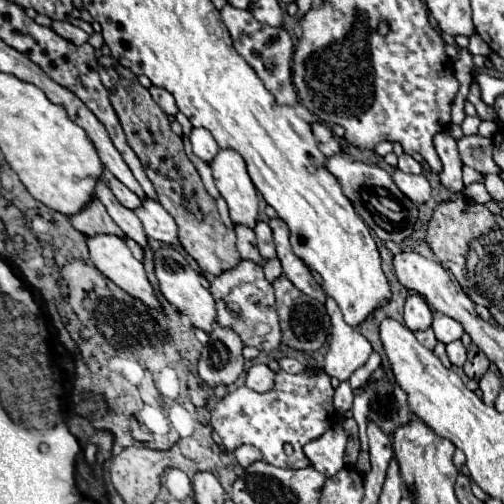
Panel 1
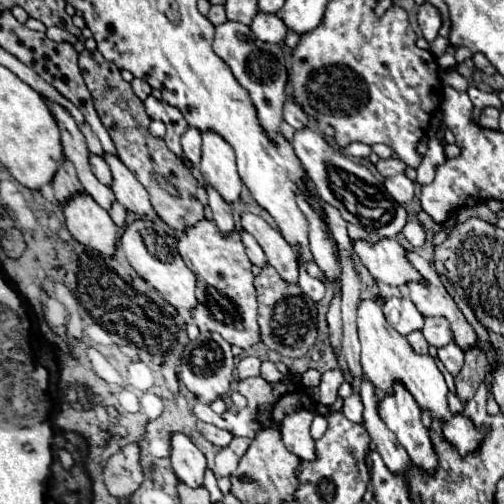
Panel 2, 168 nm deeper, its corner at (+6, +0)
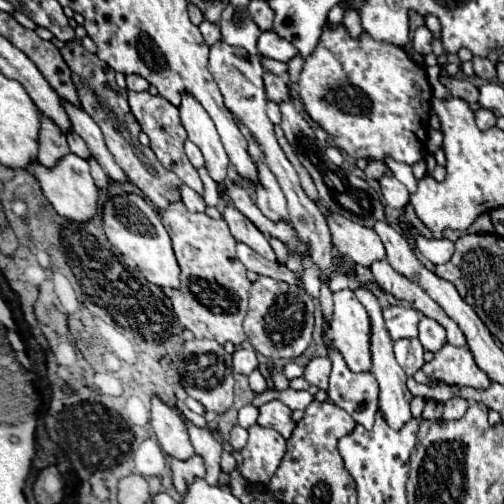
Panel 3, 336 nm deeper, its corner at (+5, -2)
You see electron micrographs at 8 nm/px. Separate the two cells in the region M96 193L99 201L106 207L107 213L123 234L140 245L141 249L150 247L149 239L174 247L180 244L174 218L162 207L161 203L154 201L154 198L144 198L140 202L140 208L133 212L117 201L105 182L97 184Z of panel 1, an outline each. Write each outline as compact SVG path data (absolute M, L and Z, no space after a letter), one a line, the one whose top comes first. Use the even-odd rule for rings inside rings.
M105 182L98 183L96 193L98 194L99 201L106 207L107 213L115 221L116 225L119 226L119 229L123 231L123 234L132 239L132 241L135 241L137 245L140 245L141 249L150 247L149 239L144 232L144 227L139 220L139 216L135 212L130 211L130 209L123 207L117 201L108 184Z
M146 197L140 202L140 208L134 211L143 224L148 239L161 241L162 244L177 247L179 233L171 214L154 198Z

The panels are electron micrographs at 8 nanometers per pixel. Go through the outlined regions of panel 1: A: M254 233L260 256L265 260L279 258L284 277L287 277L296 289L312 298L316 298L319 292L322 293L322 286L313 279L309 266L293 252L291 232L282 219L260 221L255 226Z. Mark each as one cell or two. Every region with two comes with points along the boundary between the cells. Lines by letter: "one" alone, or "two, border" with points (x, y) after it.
A: two, border (268, 222), (273, 240), (277, 257)

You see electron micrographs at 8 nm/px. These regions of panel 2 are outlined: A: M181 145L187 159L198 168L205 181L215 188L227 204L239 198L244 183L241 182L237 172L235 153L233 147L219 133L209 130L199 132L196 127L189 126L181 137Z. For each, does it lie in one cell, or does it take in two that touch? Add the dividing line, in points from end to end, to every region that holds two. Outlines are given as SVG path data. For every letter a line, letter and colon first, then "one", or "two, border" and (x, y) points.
A: two, border (200, 132), (201, 158), (198, 162), (198, 167)

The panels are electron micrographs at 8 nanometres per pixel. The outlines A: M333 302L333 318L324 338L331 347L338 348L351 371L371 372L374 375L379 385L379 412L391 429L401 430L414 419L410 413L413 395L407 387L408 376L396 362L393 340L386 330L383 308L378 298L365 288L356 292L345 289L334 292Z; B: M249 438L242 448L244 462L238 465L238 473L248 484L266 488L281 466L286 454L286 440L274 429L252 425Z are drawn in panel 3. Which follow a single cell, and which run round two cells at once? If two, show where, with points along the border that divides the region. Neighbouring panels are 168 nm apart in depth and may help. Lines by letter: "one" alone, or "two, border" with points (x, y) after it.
A: two, border (355, 292), (354, 294), (365, 308), (369, 317), (371, 327), (371, 371)
B: one

